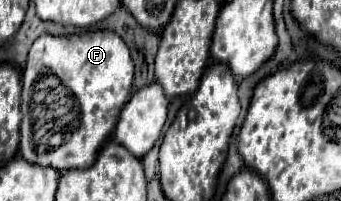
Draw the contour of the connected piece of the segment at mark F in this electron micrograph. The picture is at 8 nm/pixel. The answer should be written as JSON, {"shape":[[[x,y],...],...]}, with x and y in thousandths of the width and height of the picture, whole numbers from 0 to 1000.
{"shape":[[[293,144],[293,154],[270,154],[270,164],[246,164],[246,174],[194,174],[194,184],[117,174],[100,204],[100,224],[88,234],[76,343],[65,363],[65,622],[59,622],[59,761],[65,761],[65,781],[82,811],[106,811],[123,831],[158,831],[170,851],[199,851],[217,831],[264,831],[264,811],[276,811],[293,731],[305,721],[305,701],[323,682],[364,512],[381,493],[387,383],[393,383],[393,313],[387,313],[381,254],[375,254],[370,214],[358,204],[358,184],[346,164],[334,164],[328,144]]]}

